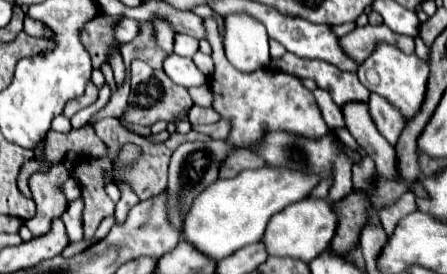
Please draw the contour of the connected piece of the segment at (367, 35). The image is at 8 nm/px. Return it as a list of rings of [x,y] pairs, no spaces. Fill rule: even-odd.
[[[366,24],[362,28],[354,28],[350,34],[340,38],[340,48],[344,50],[344,54],[348,54],[354,62],[360,64],[372,54],[376,42],[380,42],[380,40],[396,44],[404,54],[414,54],[414,38],[396,34],[396,32],[388,30],[386,24],[382,24],[382,26]]]

